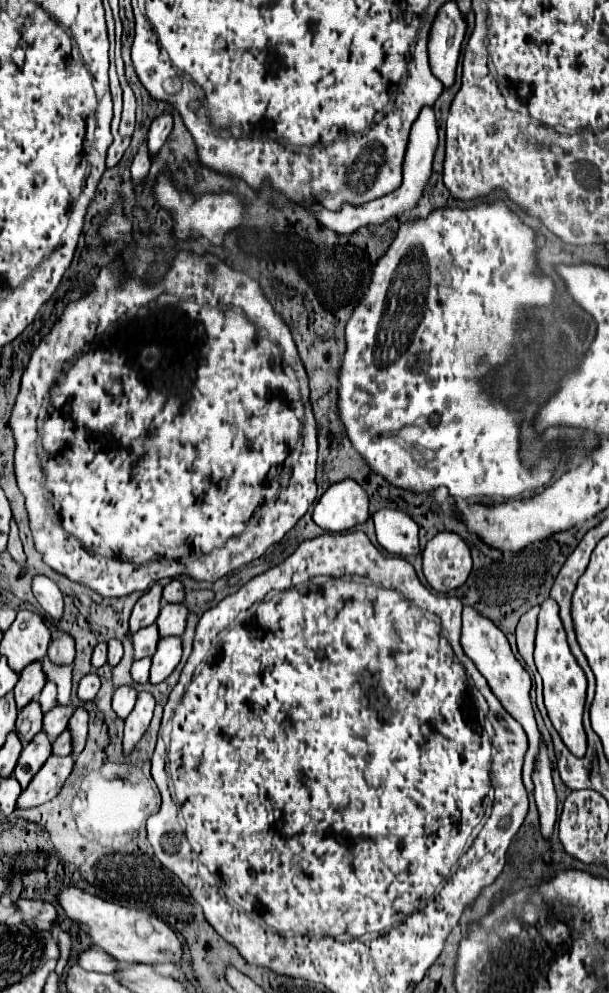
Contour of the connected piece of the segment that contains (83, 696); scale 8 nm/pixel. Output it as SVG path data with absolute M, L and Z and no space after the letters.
M90 673L90 675L82 677L82 681L80 681L80 685L78 685L76 695L78 695L78 699L80 699L80 701L84 701L84 703L86 703L86 701L92 701L92 699L96 697L98 689L100 689L98 675L96 675L96 673Z

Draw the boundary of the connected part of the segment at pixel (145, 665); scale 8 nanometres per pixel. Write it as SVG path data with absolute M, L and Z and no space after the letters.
M146 657L146 659L140 659L140 661L134 661L134 665L132 665L132 669L130 669L130 673L132 673L132 679L136 681L136 683L148 683L148 673L150 673L150 657Z

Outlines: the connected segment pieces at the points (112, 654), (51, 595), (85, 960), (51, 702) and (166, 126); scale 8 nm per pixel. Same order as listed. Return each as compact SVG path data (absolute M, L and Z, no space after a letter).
M112 639L108 643L108 665L114 667L122 659L122 643L118 639Z
M34 577L32 581L32 593L38 599L38 603L42 605L42 609L58 623L64 611L64 603L62 603L62 593L58 589L58 585L54 581L50 581L48 577Z
M96 947L80 951L76 963L86 971L98 971L98 973L114 973L114 969L118 969L118 961L106 957L106 953L102 953L102 949Z
M46 683L44 685L44 689L42 689L42 693L40 693L40 697L38 697L38 703L40 703L40 707L42 707L42 713L48 713L52 707L56 707L56 685L54 683Z
M164 113L158 119L154 119L154 123L150 127L150 133L148 133L148 153L150 153L150 157L158 155L160 147L164 145L164 141L170 135L170 131L172 131L172 117L170 117L170 113Z

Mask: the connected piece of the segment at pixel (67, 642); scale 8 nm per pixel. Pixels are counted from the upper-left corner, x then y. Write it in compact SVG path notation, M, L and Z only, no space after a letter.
M66 633L50 643L48 657L56 665L70 665L74 661L74 639Z

